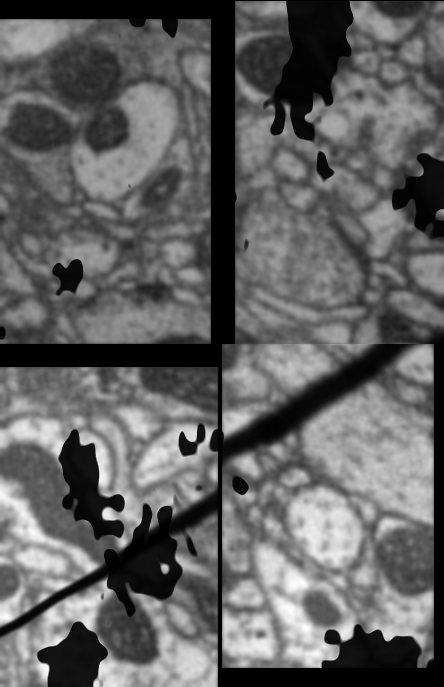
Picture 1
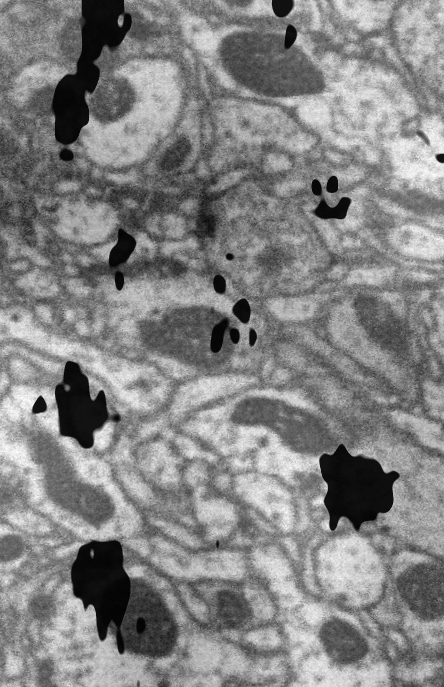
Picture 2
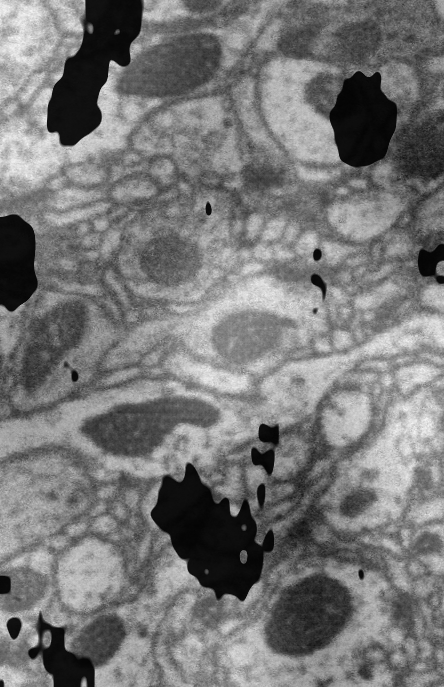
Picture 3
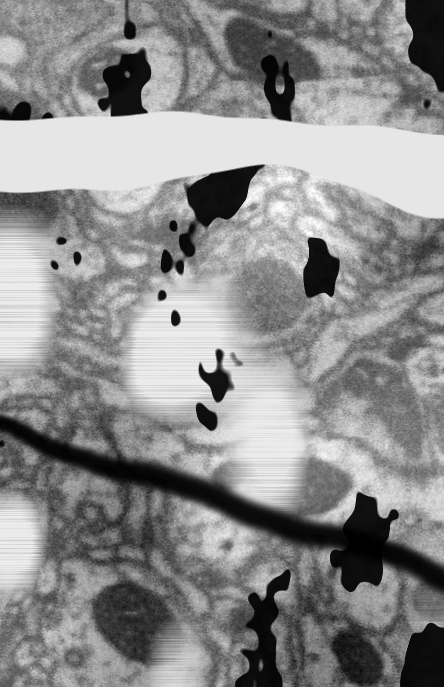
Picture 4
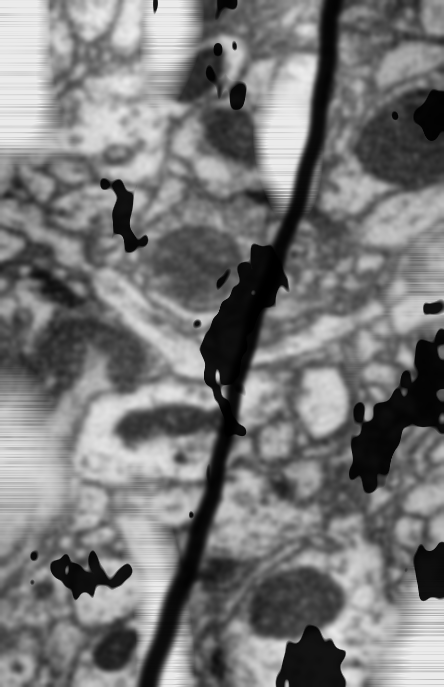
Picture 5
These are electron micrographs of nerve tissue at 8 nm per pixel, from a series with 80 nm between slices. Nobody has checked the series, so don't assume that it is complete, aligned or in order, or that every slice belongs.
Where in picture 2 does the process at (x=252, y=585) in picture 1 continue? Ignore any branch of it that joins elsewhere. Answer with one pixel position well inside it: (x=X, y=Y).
(x=266, y=641)

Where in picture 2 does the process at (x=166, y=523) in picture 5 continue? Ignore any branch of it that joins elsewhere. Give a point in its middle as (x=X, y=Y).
(x=269, y=496)

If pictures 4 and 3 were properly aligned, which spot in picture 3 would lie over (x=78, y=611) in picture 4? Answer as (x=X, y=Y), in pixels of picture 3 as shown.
(x=371, y=606)

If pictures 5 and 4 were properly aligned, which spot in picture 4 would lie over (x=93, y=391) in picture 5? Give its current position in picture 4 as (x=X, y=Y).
(x=362, y=436)

